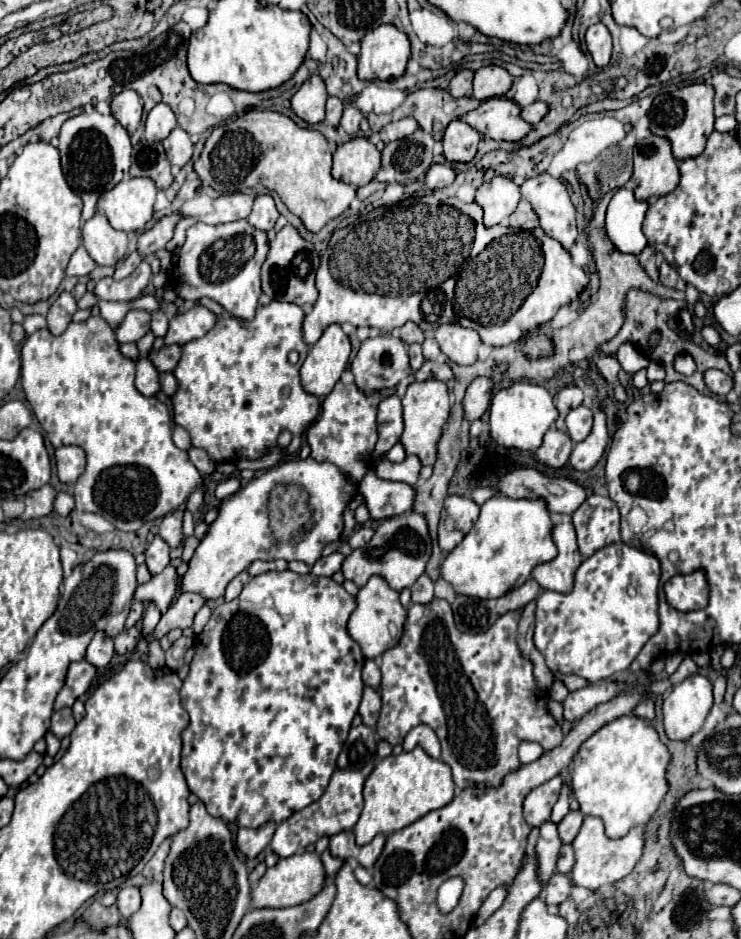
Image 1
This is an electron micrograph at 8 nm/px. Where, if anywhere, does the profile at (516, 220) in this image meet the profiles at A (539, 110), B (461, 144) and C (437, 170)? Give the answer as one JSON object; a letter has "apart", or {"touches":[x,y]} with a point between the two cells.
{"A":"apart","B":"apart","C":"apart"}

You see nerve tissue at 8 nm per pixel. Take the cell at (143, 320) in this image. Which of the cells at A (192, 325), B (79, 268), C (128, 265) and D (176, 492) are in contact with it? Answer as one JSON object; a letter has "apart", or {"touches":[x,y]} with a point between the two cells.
{"A":"apart","B":"apart","C":"apart","D":{"touches":[115,337]}}

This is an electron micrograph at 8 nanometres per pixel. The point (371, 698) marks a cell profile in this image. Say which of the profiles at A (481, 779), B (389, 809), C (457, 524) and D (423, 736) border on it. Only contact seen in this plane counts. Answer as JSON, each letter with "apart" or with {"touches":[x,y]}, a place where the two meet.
{"A":{"touches":[380,708]},"B":"apart","C":"apart","D":"apart"}

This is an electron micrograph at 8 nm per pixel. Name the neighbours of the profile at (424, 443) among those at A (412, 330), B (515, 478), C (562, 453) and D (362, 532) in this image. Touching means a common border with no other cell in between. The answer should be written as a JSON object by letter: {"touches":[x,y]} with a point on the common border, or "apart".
{"A":"apart","B":"apart","C":"apart","D":"apart"}

